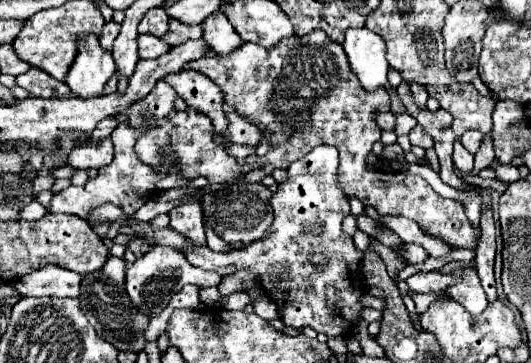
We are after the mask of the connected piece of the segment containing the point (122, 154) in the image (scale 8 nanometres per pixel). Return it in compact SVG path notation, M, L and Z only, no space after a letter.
M121 122L111 138L113 138L113 144L115 144L115 158L109 166L101 168L97 178L91 178L85 186L69 186L67 190L63 192L57 192L53 194L49 206L47 206L47 212L63 212L63 214L77 214L81 218L85 218L89 214L91 208L103 204L103 202L113 202L117 204L119 208L123 208L127 214L135 214L135 210L139 206L143 206L153 194L161 192L161 190L169 190L169 188L177 188L179 184L179 176L163 176L159 172L153 172L153 168L149 168L147 164L143 164L133 146L135 146L135 140L137 140L137 132L135 128L131 128L129 124Z

